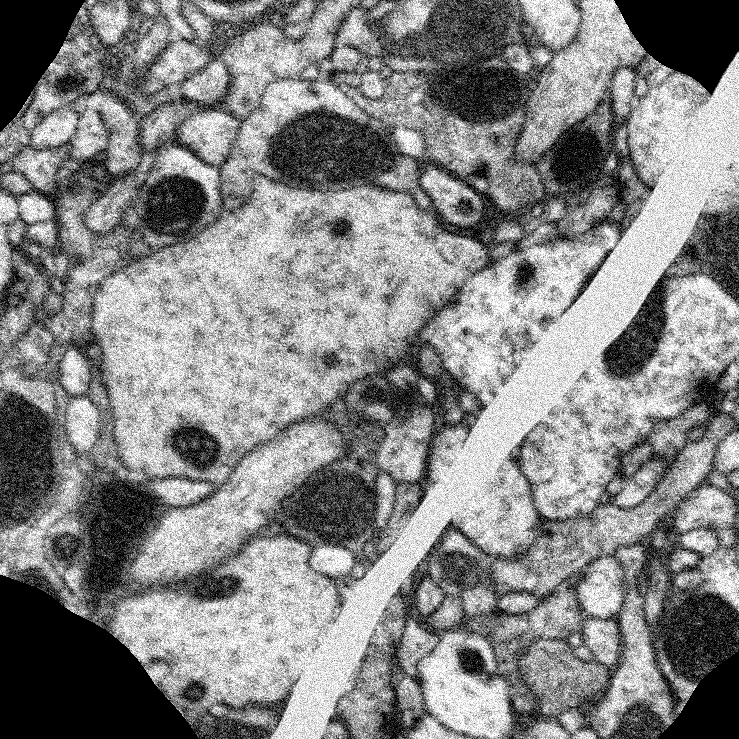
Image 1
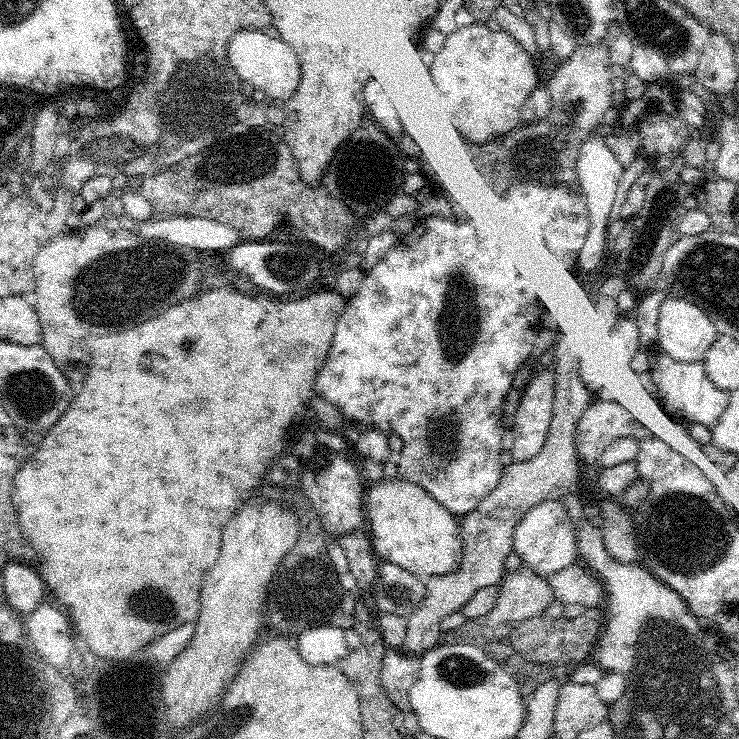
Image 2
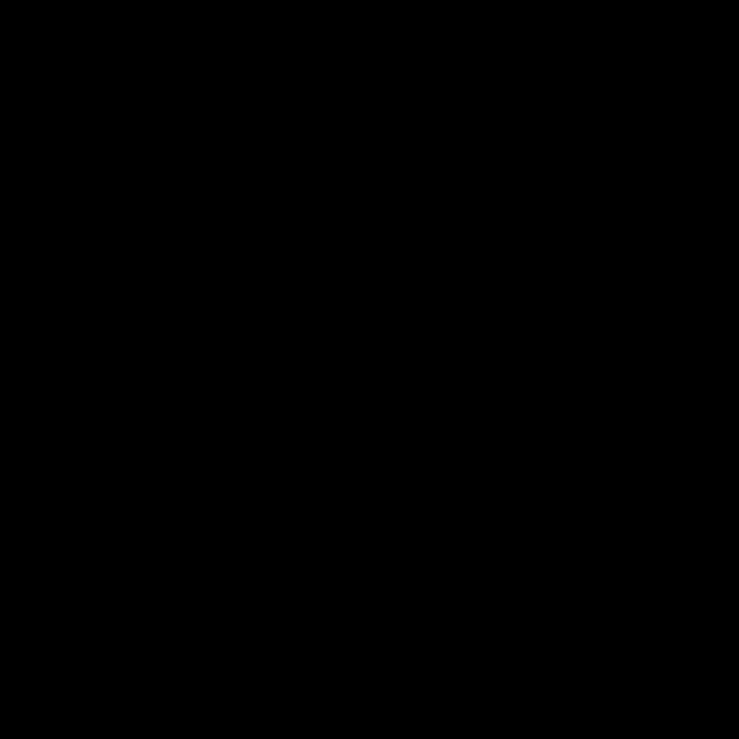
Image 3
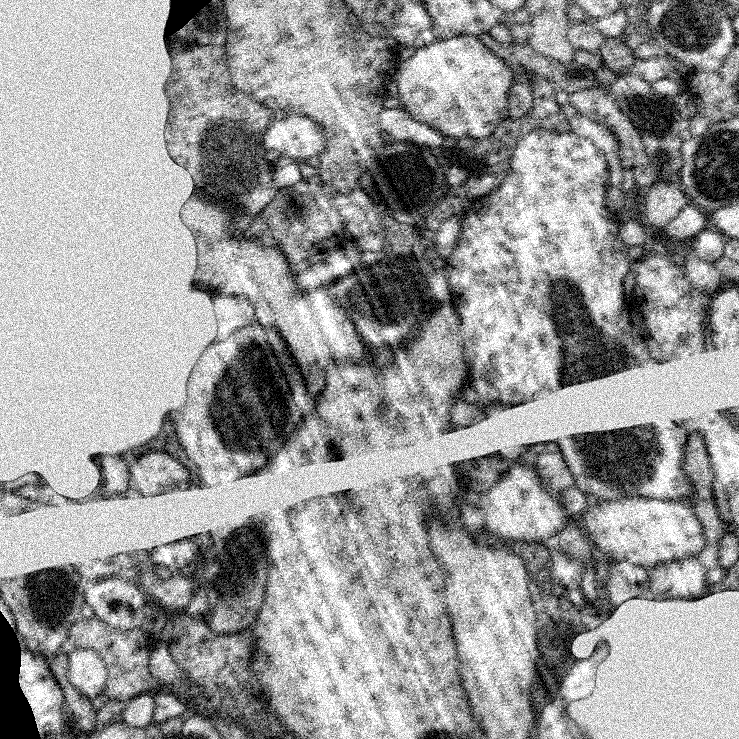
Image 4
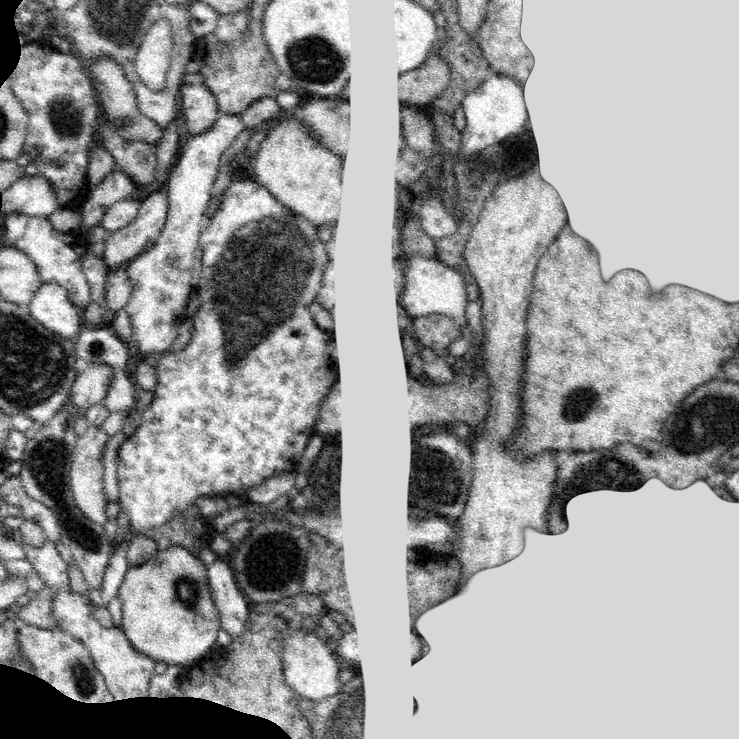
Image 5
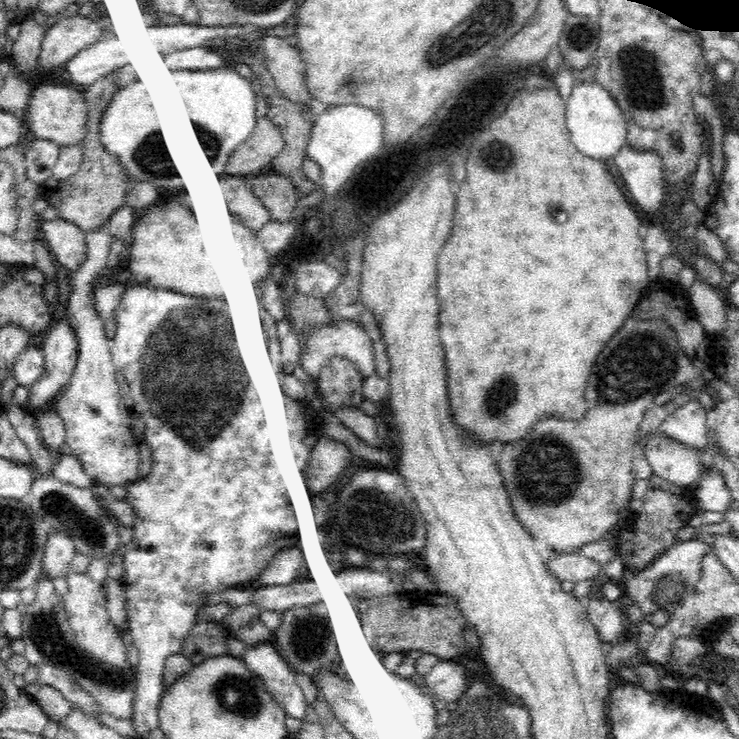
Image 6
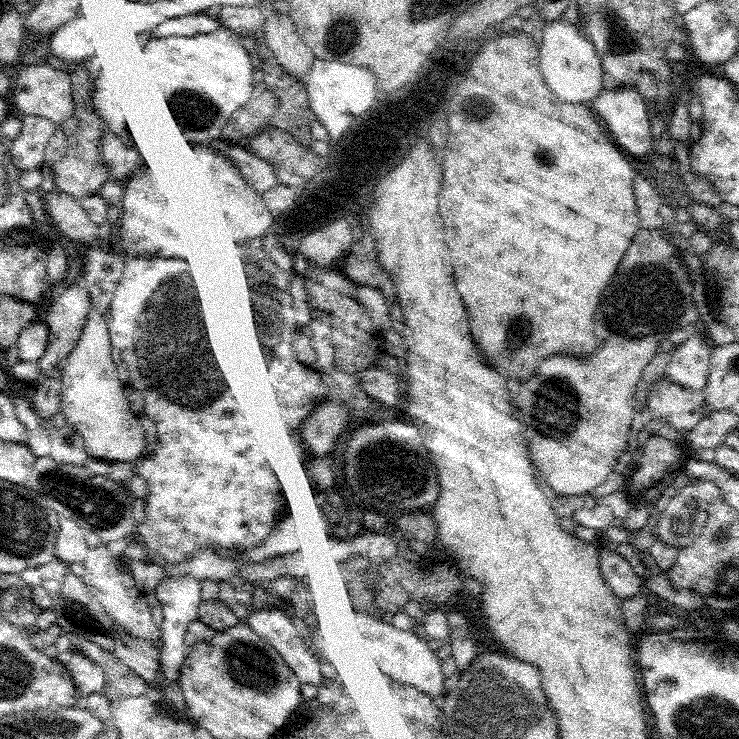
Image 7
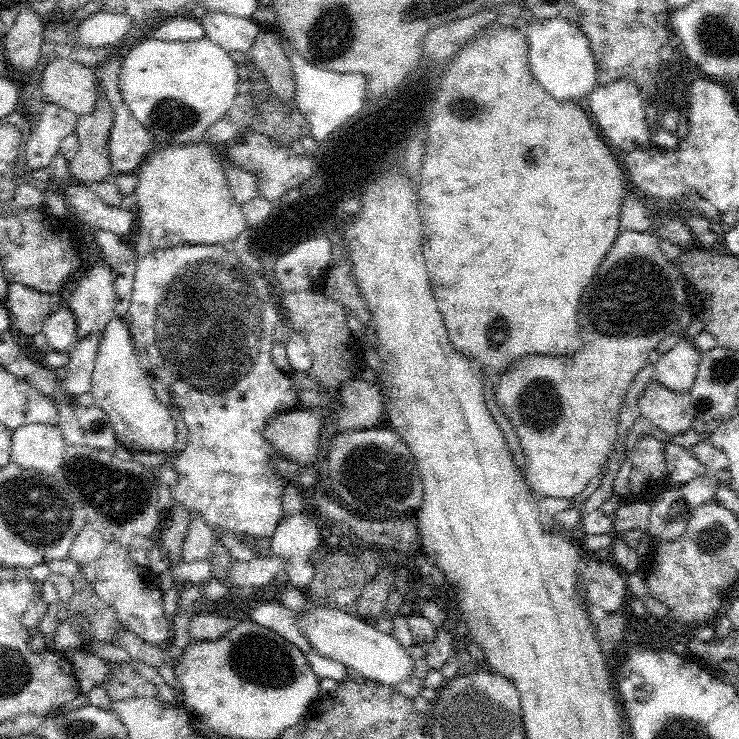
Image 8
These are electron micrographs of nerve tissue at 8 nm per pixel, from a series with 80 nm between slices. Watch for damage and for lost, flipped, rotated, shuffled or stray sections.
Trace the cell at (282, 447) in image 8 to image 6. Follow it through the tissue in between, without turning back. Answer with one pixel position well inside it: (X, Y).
(329, 462)

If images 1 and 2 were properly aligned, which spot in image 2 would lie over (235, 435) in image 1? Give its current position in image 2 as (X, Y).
(184, 570)

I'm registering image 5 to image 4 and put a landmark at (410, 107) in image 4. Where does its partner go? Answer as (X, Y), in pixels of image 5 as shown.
(212, 623)

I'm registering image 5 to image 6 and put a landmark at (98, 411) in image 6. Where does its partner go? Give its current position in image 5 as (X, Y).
(166, 278)

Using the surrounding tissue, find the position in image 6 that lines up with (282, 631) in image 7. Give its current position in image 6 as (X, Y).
(272, 663)

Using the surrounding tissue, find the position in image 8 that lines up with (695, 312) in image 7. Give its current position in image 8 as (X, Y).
(681, 318)

